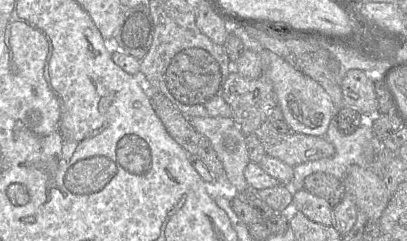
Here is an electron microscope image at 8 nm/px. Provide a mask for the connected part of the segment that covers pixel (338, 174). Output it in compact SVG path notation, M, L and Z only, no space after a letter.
M362 113L362 121L354 133L344 135L337 128L337 115L333 116L324 138L331 143L335 148L335 154L331 158L324 158L311 162L305 162L293 167L294 178L291 183L285 186L290 186L292 195L296 191L304 188L304 179L315 172L324 172L333 175L339 180L343 180L348 168L352 165L360 165L363 168L369 167L373 158L382 148L382 141L378 140L372 131L373 117L366 117Z

